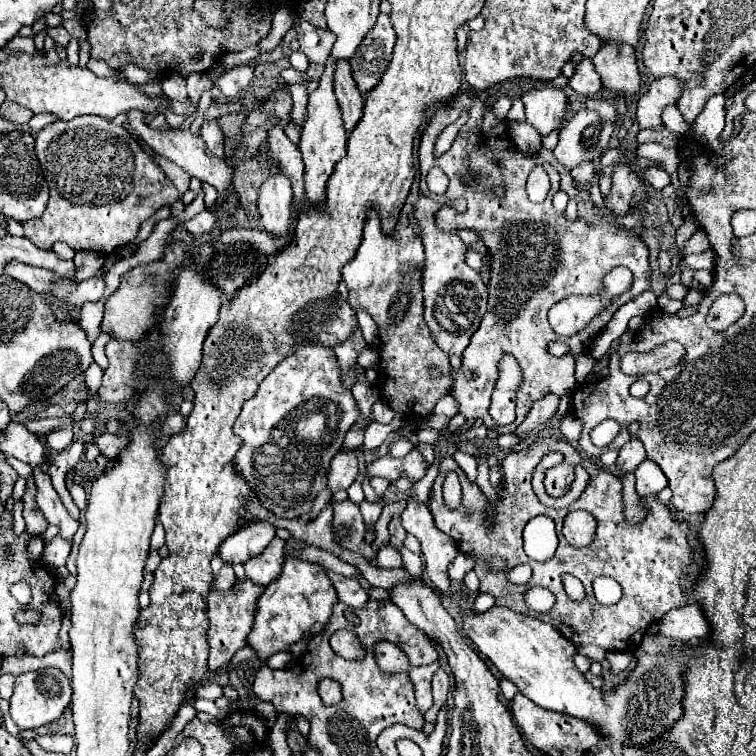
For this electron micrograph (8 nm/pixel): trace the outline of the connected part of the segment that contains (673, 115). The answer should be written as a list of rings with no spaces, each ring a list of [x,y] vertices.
[[[669,105],[665,111],[663,111],[663,125],[673,131],[673,133],[685,133],[687,131],[687,125],[679,113],[679,109],[675,105]]]

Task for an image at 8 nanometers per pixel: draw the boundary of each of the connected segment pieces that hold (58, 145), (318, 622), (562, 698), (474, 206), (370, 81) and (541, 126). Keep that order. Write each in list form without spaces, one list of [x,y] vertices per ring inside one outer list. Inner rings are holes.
[[[83,115],[71,121],[55,121],[41,129],[35,137],[37,159],[43,169],[49,169],[51,197],[43,217],[23,223],[25,237],[39,249],[51,249],[55,241],[67,243],[71,249],[95,251],[103,255],[115,253],[121,245],[137,237],[139,225],[165,205],[173,205],[181,193],[167,179],[163,169],[141,149],[137,139],[127,127],[113,125],[109,119]]]
[[[291,537],[285,547],[283,569],[275,581],[271,581],[263,595],[259,597],[259,607],[253,623],[253,631],[249,635],[249,647],[257,651],[259,659],[269,659],[279,651],[289,651],[289,647],[309,634],[319,634],[337,603],[337,591],[333,583],[319,563],[311,563],[299,557],[299,551],[305,547],[303,541]]]
[[[495,605],[485,615],[463,617],[463,627],[465,635],[479,647],[479,651],[499,669],[503,677],[513,681],[527,699],[543,709],[589,721],[597,727],[603,739],[611,739],[611,743],[621,747],[645,747],[663,737],[683,715],[681,701],[685,695],[685,665],[667,655],[667,651],[673,649],[681,651],[685,647],[683,641],[645,635],[639,645],[641,655],[637,657],[635,669],[631,669],[629,677],[621,685],[611,691],[603,691],[595,689],[575,669],[575,645],[551,629],[551,625]]]
[[[467,89],[465,93],[459,93],[457,97],[451,97],[441,103],[439,109],[431,115],[427,127],[421,133],[421,145],[419,145],[419,169],[421,169],[421,195],[431,197],[439,201],[437,195],[433,195],[425,185],[427,169],[433,165],[441,167],[443,173],[449,177],[449,189],[447,199],[465,199],[467,211],[459,213],[451,205],[443,205],[435,213],[435,223],[443,231],[461,231],[471,229],[479,235],[483,241],[489,265],[491,265],[491,277],[487,285],[489,301],[487,301],[487,313],[481,319],[479,335],[471,337],[471,343],[463,351],[463,371],[453,371],[453,387],[451,395],[459,401],[461,413],[467,419],[481,419],[485,427],[493,427],[503,433],[515,433],[515,429],[523,423],[527,413],[531,411],[533,403],[547,393],[555,395],[567,395],[575,389],[575,355],[585,353],[591,345],[591,341],[605,329],[605,325],[611,321],[613,313],[633,301],[637,295],[641,295],[645,289],[649,289],[649,251],[645,241],[629,229],[613,225],[613,221],[603,219],[599,225],[589,225],[581,217],[575,221],[569,221],[565,213],[557,213],[553,209],[553,195],[559,191],[559,173],[553,165],[543,163],[543,169],[551,177],[551,191],[543,203],[531,203],[527,199],[525,191],[525,179],[535,167],[535,159],[529,153],[521,153],[511,137],[509,127],[503,125],[491,111],[491,107],[477,99],[473,89]],[[457,107],[469,107],[471,117],[469,121],[459,129],[451,149],[443,153],[441,157],[435,157],[435,141],[443,133],[443,129],[459,119],[461,109]],[[479,173],[479,179],[471,181],[471,187],[467,187],[459,175],[475,175]],[[495,187],[503,187],[505,195],[503,199],[497,197],[493,191]],[[623,265],[629,267],[635,275],[631,291],[623,293],[623,297],[613,299],[609,309],[601,313],[597,319],[593,319],[585,329],[583,335],[573,337],[559,337],[547,323],[547,311],[557,301],[569,297],[569,295],[581,295],[581,293],[599,293],[603,287],[603,277],[613,267]],[[553,341],[563,341],[571,347],[571,355],[565,357],[553,357],[547,351],[547,345]],[[503,355],[513,355],[523,371],[523,381],[517,389],[517,417],[509,427],[497,427],[493,419],[489,417],[489,401],[491,391],[497,381],[497,365]]]
[[[379,13],[379,19],[375,23],[375,27],[365,35],[365,39],[361,41],[355,57],[349,61],[351,69],[353,69],[353,75],[355,75],[355,81],[359,85],[359,91],[361,93],[367,93],[371,91],[383,77],[387,65],[389,65],[389,59],[391,59],[391,53],[393,53],[393,45],[395,45],[395,31],[391,29],[391,21],[389,21],[389,15],[385,13]]]
[[[535,87],[521,95],[525,105],[525,115],[541,135],[549,135],[551,131],[559,129],[565,121],[565,101],[567,95],[555,87]]]

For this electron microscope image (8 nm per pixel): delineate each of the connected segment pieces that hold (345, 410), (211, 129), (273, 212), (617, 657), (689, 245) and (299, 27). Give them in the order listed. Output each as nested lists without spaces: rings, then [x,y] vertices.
[[[319,343],[305,345],[305,347],[297,349],[297,353],[293,353],[291,357],[283,359],[283,361],[261,381],[257,393],[255,393],[249,401],[245,401],[243,411],[241,411],[241,415],[237,417],[237,421],[235,421],[235,435],[241,439],[241,447],[239,447],[239,451],[235,453],[235,457],[233,457],[235,471],[247,481],[247,485],[249,485],[251,491],[257,495],[257,499],[261,501],[261,505],[263,505],[265,509],[269,509],[275,517],[285,517],[285,519],[299,519],[299,517],[305,517],[305,515],[309,515],[311,505],[313,505],[317,493],[327,487],[327,473],[329,473],[331,457],[343,447],[345,433],[353,427],[353,423],[357,421],[357,417],[359,417],[357,401],[353,399],[351,391],[349,391],[349,389],[343,385],[343,381],[341,381],[341,367],[339,367],[339,363],[337,363],[337,357],[335,357],[333,349],[331,349],[331,347],[325,347],[325,345],[319,345]]]
[[[207,119],[203,123],[203,129],[201,129],[201,137],[205,141],[207,147],[215,147],[215,155],[217,157],[223,157],[223,133],[221,133],[221,127],[217,125],[215,119]]]
[[[285,175],[269,177],[261,183],[257,195],[257,209],[265,231],[273,237],[287,237],[293,219],[291,181]]]
[[[609,651],[609,653],[607,653],[607,661],[609,661],[613,673],[627,671],[631,659],[633,659],[633,655],[631,655],[629,651]]]
[[[697,231],[693,237],[689,237],[689,239],[685,241],[683,247],[677,245],[677,257],[681,259],[681,257],[685,257],[685,255],[701,253],[701,251],[707,251],[707,249],[709,249],[709,241],[707,241],[705,233],[703,233],[703,231]]]
[[[297,19],[293,29],[297,33],[297,41],[301,45],[301,51],[309,57],[309,61],[325,65],[327,53],[331,51],[331,45],[335,43],[335,37],[331,37],[331,31],[317,29],[303,19]]]

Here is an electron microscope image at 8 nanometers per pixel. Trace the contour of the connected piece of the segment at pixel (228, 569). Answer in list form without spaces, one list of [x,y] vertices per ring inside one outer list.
[[[223,565],[221,571],[217,573],[215,577],[215,587],[221,589],[221,591],[227,591],[231,589],[231,585],[235,583],[235,573],[233,573],[233,567],[231,565]]]

